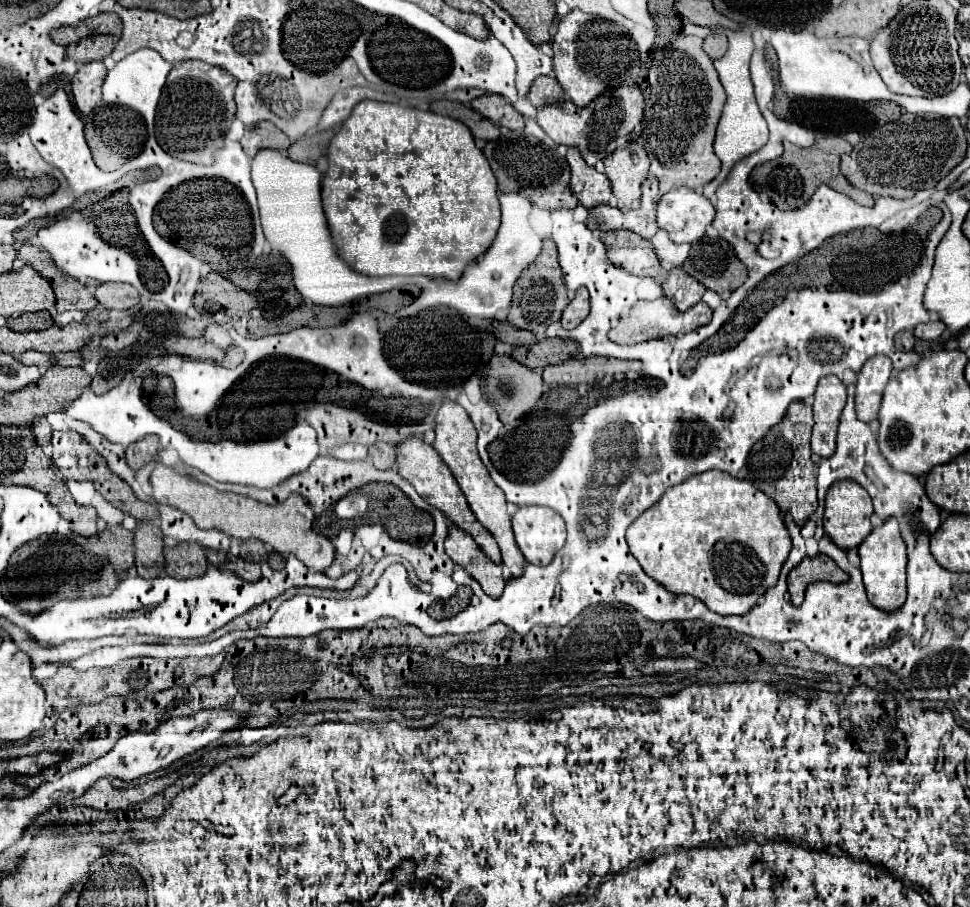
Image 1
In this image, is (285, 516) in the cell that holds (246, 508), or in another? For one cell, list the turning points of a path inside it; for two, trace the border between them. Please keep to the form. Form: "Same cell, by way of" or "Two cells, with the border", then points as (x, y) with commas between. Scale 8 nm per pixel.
Same cell, by way of (265, 520)

